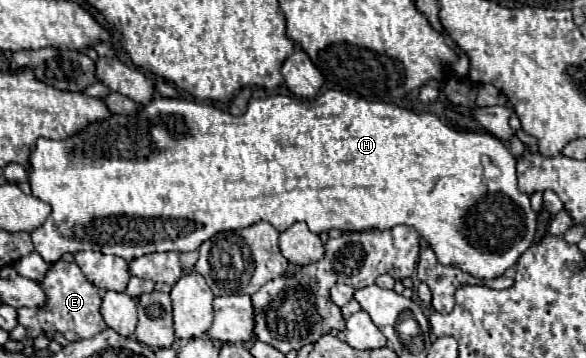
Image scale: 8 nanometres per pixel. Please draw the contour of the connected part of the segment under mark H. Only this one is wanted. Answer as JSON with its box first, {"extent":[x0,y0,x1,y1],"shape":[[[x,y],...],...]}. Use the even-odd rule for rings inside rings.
{"extent":[30,89,536,278],"shape":[[[329,89],[312,100],[298,100],[292,96],[270,96],[262,100],[250,100],[248,110],[240,116],[232,116],[228,112],[218,110],[212,104],[200,104],[190,100],[162,98],[156,96],[144,110],[136,116],[110,116],[108,120],[94,122],[84,128],[78,136],[66,140],[50,140],[38,138],[36,150],[30,156],[30,186],[32,194],[42,202],[52,206],[52,214],[48,220],[32,232],[32,242],[36,252],[48,262],[54,264],[62,258],[62,254],[82,252],[82,250],[98,250],[106,254],[122,256],[124,260],[132,260],[152,252],[192,252],[198,250],[200,244],[224,230],[240,230],[252,226],[260,220],[270,222],[278,232],[288,230],[294,222],[306,222],[308,228],[316,234],[338,228],[342,232],[362,232],[362,230],[388,230],[396,224],[412,226],[436,252],[436,258],[444,266],[458,266],[462,272],[468,272],[476,278],[498,278],[510,266],[516,264],[518,256],[534,242],[536,234],[536,212],[530,206],[528,194],[518,190],[516,180],[516,158],[508,150],[508,146],[488,132],[460,132],[446,126],[440,118],[430,112],[416,114],[414,110],[386,104],[386,102],[370,102],[360,96],[350,96],[342,90]],[[138,242],[138,250],[130,250]]]}

